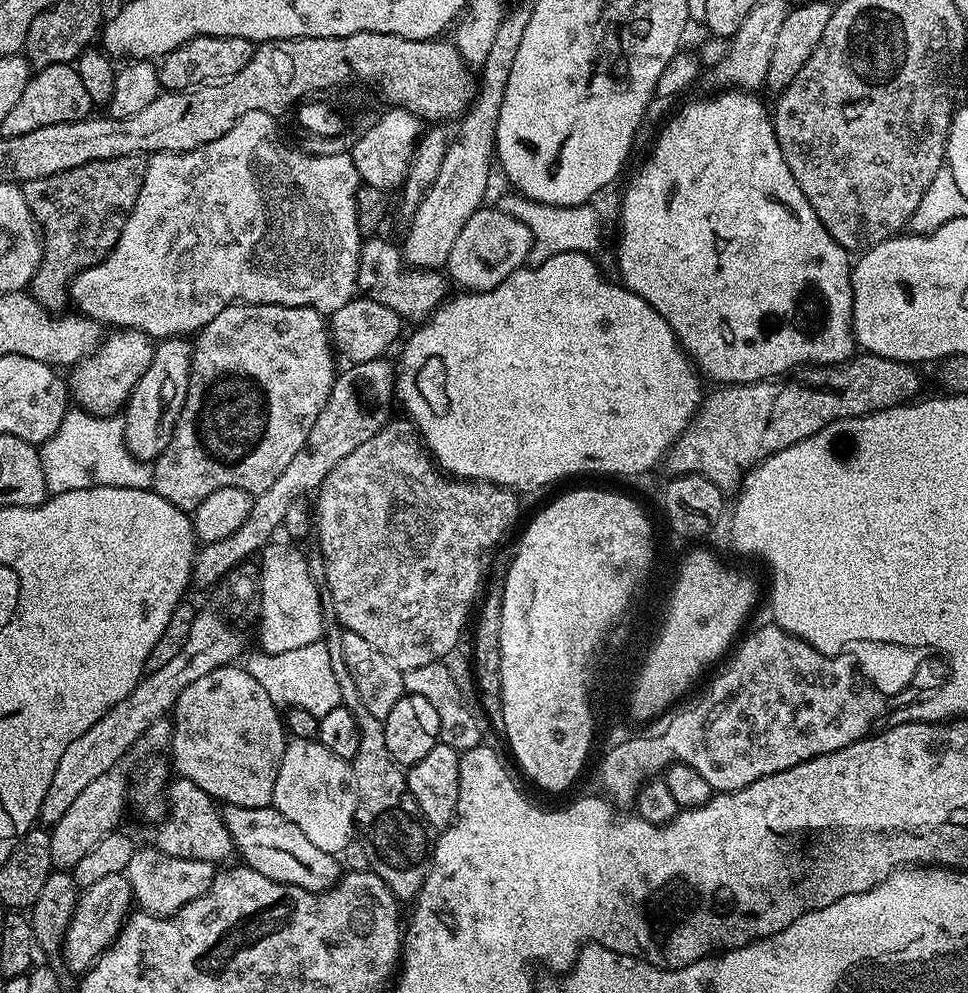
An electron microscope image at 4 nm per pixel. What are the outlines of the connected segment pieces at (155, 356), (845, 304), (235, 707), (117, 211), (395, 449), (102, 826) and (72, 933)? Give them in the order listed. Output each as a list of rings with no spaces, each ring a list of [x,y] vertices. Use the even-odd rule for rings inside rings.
[[[164,338],[153,347],[150,366],[138,378],[134,390],[122,409],[124,441],[134,458],[145,462],[155,461],[170,446],[178,414],[186,402],[188,379],[192,369],[192,345],[188,338]]]
[[[726,90],[716,95],[718,96],[714,96],[710,100],[686,104],[678,112],[674,113],[661,126],[660,133],[657,134],[656,141],[653,142],[652,149],[648,152],[648,161],[629,180],[628,186],[624,190],[624,197],[620,200],[620,241],[616,244],[616,264],[620,267],[621,276],[619,276],[619,279],[625,288],[629,288],[631,292],[637,292],[647,304],[654,306],[654,310],[658,310],[658,314],[662,314],[662,318],[666,318],[666,322],[674,330],[676,340],[684,347],[685,352],[688,353],[688,359],[696,365],[697,369],[707,379],[709,376],[710,379],[717,380],[715,382],[717,385],[753,384],[759,380],[779,378],[791,373],[793,370],[799,369],[801,366],[841,364],[844,360],[849,360],[858,348],[856,335],[852,332],[852,264],[850,263],[850,253],[838,242],[834,242],[834,238],[830,238],[826,226],[822,226],[822,222],[818,218],[818,214],[814,214],[810,202],[806,202],[806,198],[802,194],[798,182],[794,182],[794,174],[790,174],[790,166],[786,166],[786,158],[782,158],[782,150],[778,146],[778,138],[772,125],[769,109],[764,109],[763,102],[756,97],[759,95],[753,94],[748,90]]]
[[[231,663],[211,670],[210,674],[191,682],[182,694],[178,694],[170,741],[170,764],[177,777],[194,782],[194,786],[202,786],[202,790],[221,805],[266,808],[273,803],[275,779],[282,766],[286,745],[285,721],[281,709],[266,694],[265,687],[251,677],[247,667],[238,667]]]
[[[132,158],[119,160],[95,160],[65,172],[59,172],[46,178],[28,180],[22,186],[26,206],[30,210],[33,220],[36,221],[41,233],[44,253],[40,259],[32,283],[30,295],[39,302],[49,313],[56,314],[59,309],[70,300],[70,285],[74,277],[82,270],[99,263],[113,246],[118,242],[127,218],[135,210],[140,187],[143,184],[141,169],[136,169],[137,161]]]
[[[399,419],[385,424],[384,429],[374,434],[374,438],[366,438],[362,446],[346,454],[346,458],[342,458],[342,462],[338,462],[338,466],[334,466],[330,474],[326,474],[314,496],[314,536],[320,539],[318,554],[324,560],[322,580],[326,585],[326,596],[330,601],[331,611],[332,608],[336,611],[337,618],[341,620],[339,623],[347,631],[366,638],[366,642],[370,642],[374,650],[386,654],[386,658],[390,658],[390,662],[394,662],[394,666],[398,666],[401,672],[405,673],[418,670],[418,666],[430,666],[443,661],[446,653],[455,644],[461,643],[460,631],[463,630],[468,615],[471,612],[473,615],[474,605],[481,595],[480,583],[484,580],[484,563],[491,558],[496,543],[504,536],[504,531],[515,522],[516,515],[520,512],[520,504],[516,501],[518,496],[515,491],[499,488],[497,484],[485,484],[483,480],[457,480],[441,472],[428,449],[424,447],[415,427],[407,419]]]
[[[117,766],[98,774],[98,778],[94,778],[94,782],[90,782],[78,798],[74,798],[70,810],[66,810],[66,814],[51,825],[48,832],[50,858],[57,869],[71,870],[86,853],[98,846],[98,842],[102,842],[102,838],[106,838],[108,832],[119,825],[116,823],[124,812],[124,800],[126,804],[130,796],[130,780],[128,784],[128,776],[122,769]]]
[[[110,872],[106,878],[94,882],[94,886],[83,889],[79,893],[72,921],[64,935],[62,957],[64,956],[65,966],[76,972],[75,974],[87,972],[92,963],[112,945],[128,919],[133,904],[132,887],[127,875],[119,872]]]

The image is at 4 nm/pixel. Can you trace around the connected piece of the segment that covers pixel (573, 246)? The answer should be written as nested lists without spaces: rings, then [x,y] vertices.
[[[514,192],[498,200],[498,207],[504,213],[518,218],[532,236],[532,250],[529,259],[533,263],[540,263],[554,254],[568,252],[595,253],[602,238],[602,222],[597,210],[591,203],[579,204],[574,207],[556,207],[538,203],[536,200],[526,199]]]

